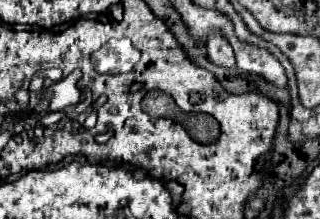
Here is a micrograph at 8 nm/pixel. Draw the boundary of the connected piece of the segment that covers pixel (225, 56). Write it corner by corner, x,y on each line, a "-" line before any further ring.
215,35
215,37
209,39
209,43
207,43
207,57
209,57
209,61
215,63
215,65
221,65
221,67
227,67
227,69
233,69
233,67
235,67
233,49
231,49
231,45
229,45
223,37
219,37
219,35

